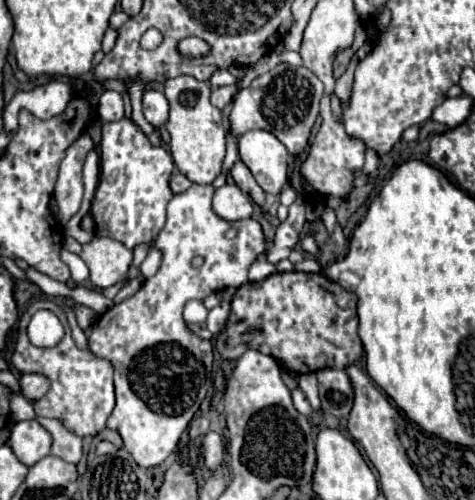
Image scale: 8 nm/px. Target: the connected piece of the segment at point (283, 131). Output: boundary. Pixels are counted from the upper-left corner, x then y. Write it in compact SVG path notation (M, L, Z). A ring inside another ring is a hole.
M280 63L266 75L256 77L246 89L242 89L236 95L230 113L232 135L240 137L244 131L250 129L266 129L286 145L292 157L296 157L308 145L308 137L318 117L318 103L322 95L324 95L324 85L310 69L290 67L286 63ZM286 71L290 71L292 75L282 75Z

